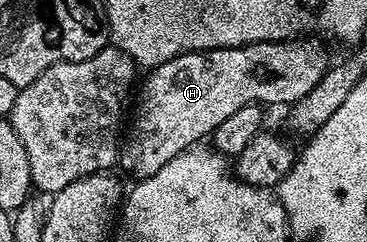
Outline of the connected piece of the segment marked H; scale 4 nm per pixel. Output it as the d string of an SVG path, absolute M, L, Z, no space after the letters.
M310 39L188 51L151 68L140 91L132 128L127 128L120 148L119 170L133 175L133 180L145 179L158 173L166 161L174 161L174 157L207 140L238 109L251 103L282 107L296 103L318 85L330 66L323 47Z

